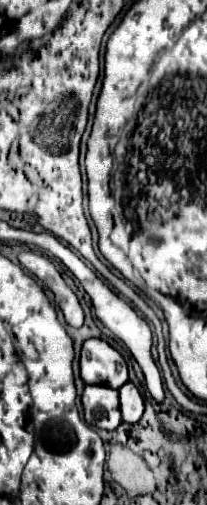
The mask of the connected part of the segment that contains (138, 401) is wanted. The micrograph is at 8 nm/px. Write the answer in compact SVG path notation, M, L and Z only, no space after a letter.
M132 381L120 387L120 411L126 423L136 423L144 413L144 399Z

